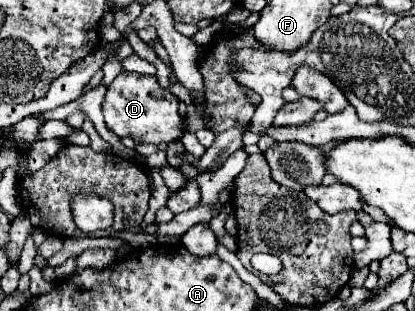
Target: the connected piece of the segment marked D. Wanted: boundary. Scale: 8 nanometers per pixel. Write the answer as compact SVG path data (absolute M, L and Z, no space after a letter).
M123 71L115 77L115 81L107 87L103 101L103 115L107 127L117 137L131 137L137 145L141 143L171 143L183 135L183 119L179 115L179 99L163 89L153 75L129 73Z

